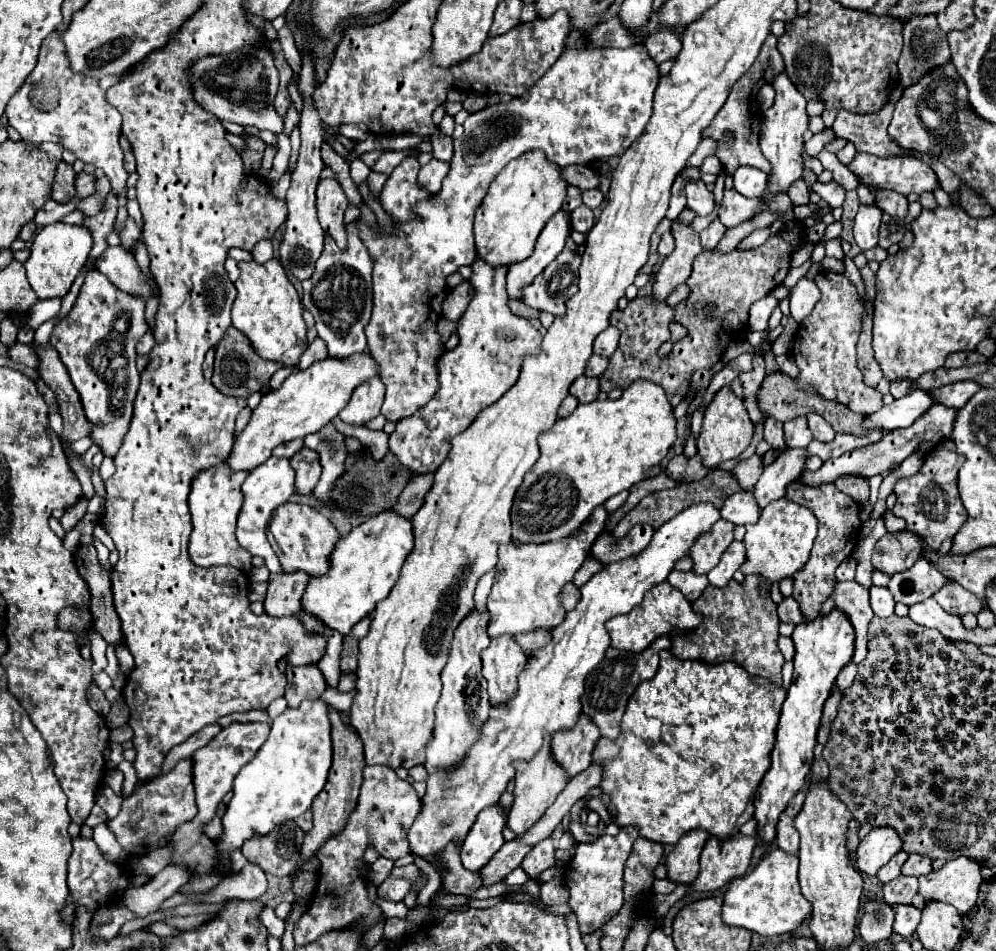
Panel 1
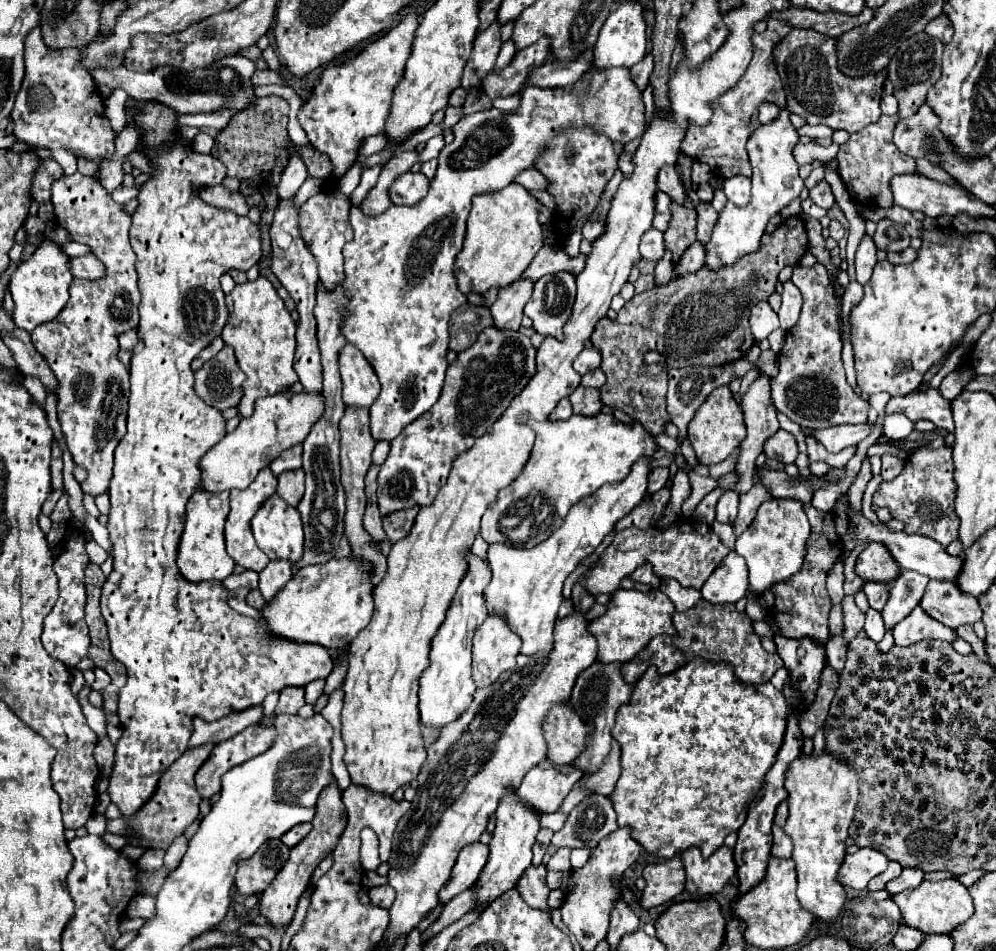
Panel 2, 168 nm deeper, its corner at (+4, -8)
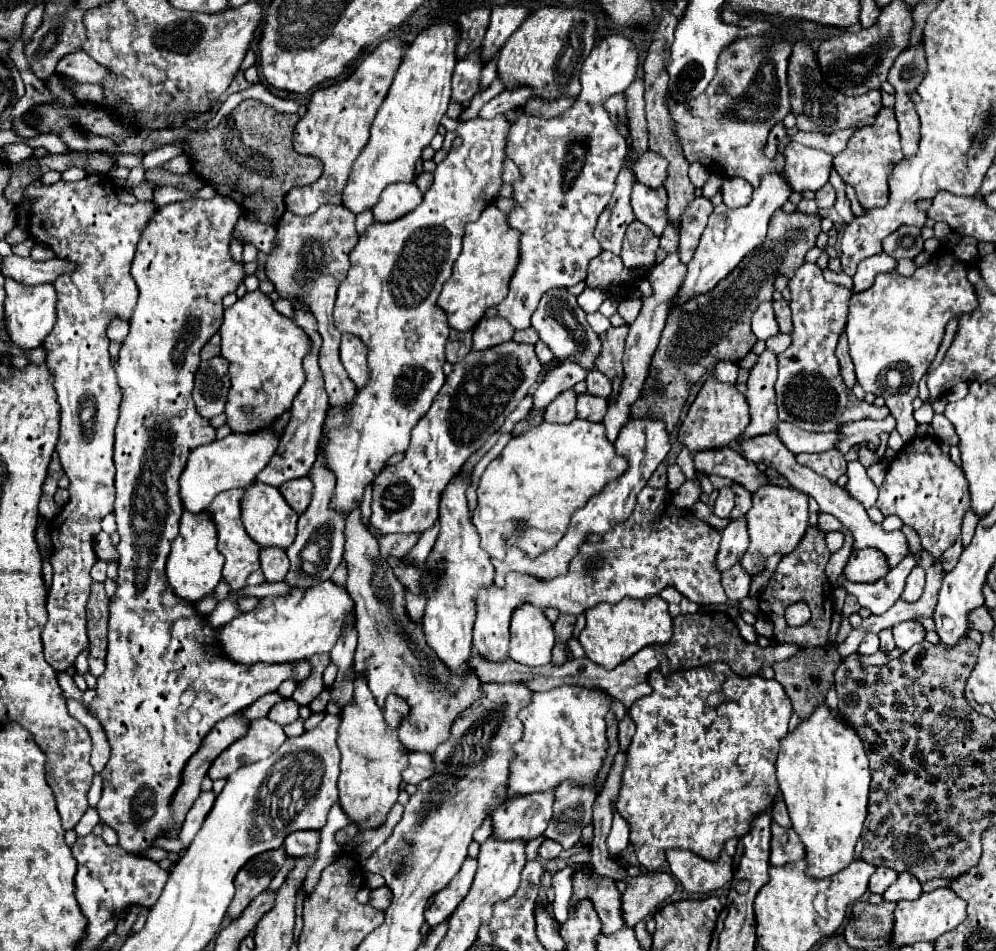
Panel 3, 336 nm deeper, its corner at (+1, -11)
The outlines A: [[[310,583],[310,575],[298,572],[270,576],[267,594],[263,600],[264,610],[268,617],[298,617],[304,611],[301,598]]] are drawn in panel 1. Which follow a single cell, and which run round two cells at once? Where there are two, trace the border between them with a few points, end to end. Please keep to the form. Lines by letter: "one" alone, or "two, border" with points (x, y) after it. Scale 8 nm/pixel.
A: one

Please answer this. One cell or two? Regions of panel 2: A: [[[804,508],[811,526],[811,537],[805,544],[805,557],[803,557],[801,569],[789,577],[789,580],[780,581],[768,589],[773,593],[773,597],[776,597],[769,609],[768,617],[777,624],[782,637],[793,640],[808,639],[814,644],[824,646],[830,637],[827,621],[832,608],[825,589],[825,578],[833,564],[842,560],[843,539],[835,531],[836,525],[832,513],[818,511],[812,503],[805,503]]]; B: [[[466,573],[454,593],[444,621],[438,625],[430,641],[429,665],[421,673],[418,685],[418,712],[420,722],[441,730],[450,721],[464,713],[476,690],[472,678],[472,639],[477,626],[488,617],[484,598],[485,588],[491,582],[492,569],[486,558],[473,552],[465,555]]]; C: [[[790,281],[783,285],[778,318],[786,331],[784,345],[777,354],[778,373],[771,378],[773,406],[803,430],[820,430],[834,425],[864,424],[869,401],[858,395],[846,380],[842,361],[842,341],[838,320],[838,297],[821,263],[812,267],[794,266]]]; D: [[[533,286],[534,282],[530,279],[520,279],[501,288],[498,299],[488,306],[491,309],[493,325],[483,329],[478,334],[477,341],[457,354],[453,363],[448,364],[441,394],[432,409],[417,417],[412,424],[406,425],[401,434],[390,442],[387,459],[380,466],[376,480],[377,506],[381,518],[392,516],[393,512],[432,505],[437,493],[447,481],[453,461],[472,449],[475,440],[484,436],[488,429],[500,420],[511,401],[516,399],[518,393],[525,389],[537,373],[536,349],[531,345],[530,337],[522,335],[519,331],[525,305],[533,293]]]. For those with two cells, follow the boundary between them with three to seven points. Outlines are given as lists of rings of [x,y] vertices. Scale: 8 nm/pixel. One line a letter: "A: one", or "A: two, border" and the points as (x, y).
A: one
B: one
C: two, border (790, 279), (800, 293), (802, 303), (796, 322), (786, 332)
D: two, border (491, 326), (505, 328), (518, 331)

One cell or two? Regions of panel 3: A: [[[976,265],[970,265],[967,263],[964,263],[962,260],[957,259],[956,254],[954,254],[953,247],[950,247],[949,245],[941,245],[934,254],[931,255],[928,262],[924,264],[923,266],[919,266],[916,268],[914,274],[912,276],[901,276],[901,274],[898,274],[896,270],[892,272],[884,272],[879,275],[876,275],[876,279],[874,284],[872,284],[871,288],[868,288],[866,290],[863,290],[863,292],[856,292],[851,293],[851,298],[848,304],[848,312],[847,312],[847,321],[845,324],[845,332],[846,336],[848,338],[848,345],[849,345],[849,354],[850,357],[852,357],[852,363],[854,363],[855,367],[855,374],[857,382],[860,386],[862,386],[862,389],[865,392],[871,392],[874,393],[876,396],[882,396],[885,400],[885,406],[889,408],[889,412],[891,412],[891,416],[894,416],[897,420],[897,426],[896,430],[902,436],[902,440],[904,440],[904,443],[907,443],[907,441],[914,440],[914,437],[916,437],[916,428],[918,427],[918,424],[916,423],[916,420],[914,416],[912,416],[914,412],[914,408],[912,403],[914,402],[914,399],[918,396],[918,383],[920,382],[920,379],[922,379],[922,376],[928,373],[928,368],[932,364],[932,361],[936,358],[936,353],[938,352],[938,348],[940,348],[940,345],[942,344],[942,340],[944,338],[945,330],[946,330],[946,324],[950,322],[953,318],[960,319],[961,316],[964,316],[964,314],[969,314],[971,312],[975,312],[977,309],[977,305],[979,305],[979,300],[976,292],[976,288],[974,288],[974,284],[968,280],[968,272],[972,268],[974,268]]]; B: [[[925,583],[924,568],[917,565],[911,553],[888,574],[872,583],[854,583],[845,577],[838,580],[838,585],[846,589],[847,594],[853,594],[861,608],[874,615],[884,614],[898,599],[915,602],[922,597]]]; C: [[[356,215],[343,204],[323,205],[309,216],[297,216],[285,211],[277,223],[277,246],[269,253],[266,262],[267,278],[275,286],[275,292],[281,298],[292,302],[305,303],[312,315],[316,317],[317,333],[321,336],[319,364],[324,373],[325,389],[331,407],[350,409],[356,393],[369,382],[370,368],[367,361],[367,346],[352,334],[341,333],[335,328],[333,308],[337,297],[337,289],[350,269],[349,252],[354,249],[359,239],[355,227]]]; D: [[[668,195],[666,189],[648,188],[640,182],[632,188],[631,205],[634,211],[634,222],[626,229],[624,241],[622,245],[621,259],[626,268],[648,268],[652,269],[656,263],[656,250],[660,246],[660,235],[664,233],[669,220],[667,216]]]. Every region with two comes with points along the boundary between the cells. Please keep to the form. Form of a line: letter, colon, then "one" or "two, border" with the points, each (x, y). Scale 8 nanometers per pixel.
A: one
B: two, border (916, 564), (909, 571), (905, 579), (900, 595), (901, 598)
C: two, border (342, 333), (338, 354), (345, 372), (358, 389)
D: two, border (634, 219), (644, 223), (658, 237)

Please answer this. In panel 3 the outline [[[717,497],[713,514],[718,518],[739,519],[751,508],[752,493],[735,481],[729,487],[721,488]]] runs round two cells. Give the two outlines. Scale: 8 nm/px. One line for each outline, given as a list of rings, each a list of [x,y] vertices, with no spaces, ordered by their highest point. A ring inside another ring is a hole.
[[[732,481],[729,488],[731,488],[733,494],[735,494],[735,508],[732,510],[730,519],[739,519],[740,516],[745,515],[745,513],[750,510],[752,504],[752,493],[744,488],[742,484],[737,484],[735,481]]]
[[[729,487],[721,488],[714,502],[713,514],[718,518],[730,519],[732,510],[735,508],[735,494]]]

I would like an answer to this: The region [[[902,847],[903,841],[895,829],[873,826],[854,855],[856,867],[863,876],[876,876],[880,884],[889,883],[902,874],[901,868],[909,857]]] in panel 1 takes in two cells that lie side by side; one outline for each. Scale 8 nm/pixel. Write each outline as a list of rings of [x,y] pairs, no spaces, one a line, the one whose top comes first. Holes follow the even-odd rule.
[[[874,827],[863,837],[860,848],[854,855],[858,871],[863,876],[876,876],[877,871],[901,851],[903,841],[891,827]]]
[[[902,850],[893,855],[891,860],[876,873],[876,879],[879,880],[880,884],[889,883],[889,881],[899,877],[902,874],[901,868],[903,868],[903,864],[908,857],[908,853]]]

